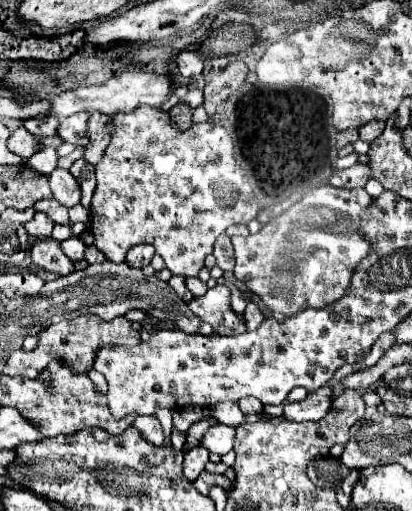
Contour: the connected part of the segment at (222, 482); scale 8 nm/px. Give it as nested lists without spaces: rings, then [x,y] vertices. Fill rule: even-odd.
[[[203,472],[199,478],[197,478],[197,482],[195,482],[195,488],[199,488],[201,492],[207,492],[213,484],[217,484],[217,486],[221,486],[223,490],[229,490],[231,486],[233,486],[233,482],[231,480],[225,480],[221,474],[211,474],[211,472]]]

